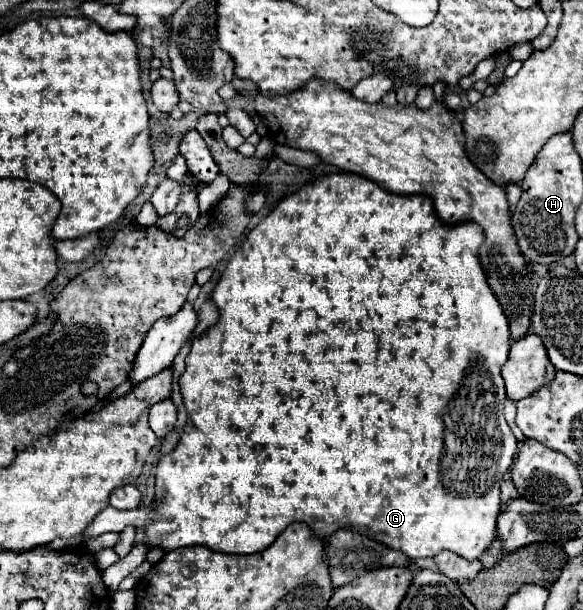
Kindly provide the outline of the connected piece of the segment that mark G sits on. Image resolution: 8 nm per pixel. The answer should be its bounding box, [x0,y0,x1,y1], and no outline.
[85,172,517,594]

